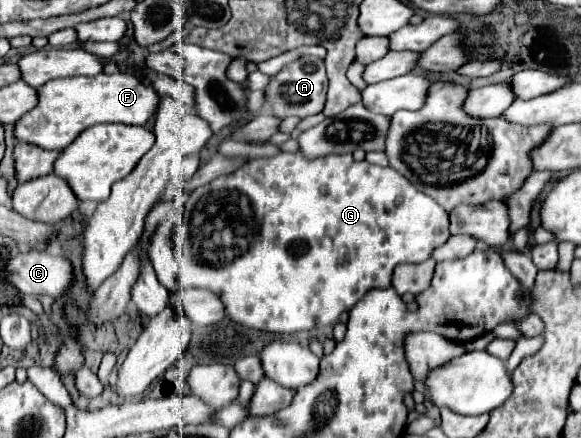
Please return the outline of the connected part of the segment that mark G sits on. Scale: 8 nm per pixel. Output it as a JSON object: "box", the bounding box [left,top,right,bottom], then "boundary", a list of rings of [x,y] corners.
{"box":[149,152,449,334],"boundary":[[[279,152],[273,158],[255,158],[249,160],[245,166],[239,170],[221,176],[201,188],[195,188],[191,192],[191,198],[187,200],[185,206],[185,216],[183,222],[171,230],[169,222],[163,220],[157,224],[153,242],[149,246],[149,258],[151,264],[157,272],[157,278],[167,290],[173,290],[173,282],[179,282],[181,288],[207,288],[211,292],[217,292],[219,298],[225,302],[227,316],[235,322],[241,322],[243,326],[255,328],[255,330],[265,330],[265,332],[277,332],[277,334],[293,334],[301,330],[313,330],[313,328],[323,328],[329,324],[337,324],[339,316],[343,312],[349,312],[369,290],[373,288],[389,288],[391,286],[391,276],[397,264],[417,264],[423,262],[431,256],[431,252],[437,246],[443,246],[447,242],[449,234],[449,214],[433,202],[427,194],[419,192],[405,176],[397,174],[393,168],[383,168],[375,164],[355,162],[351,154],[329,154],[323,158],[307,160],[301,152]]]}

